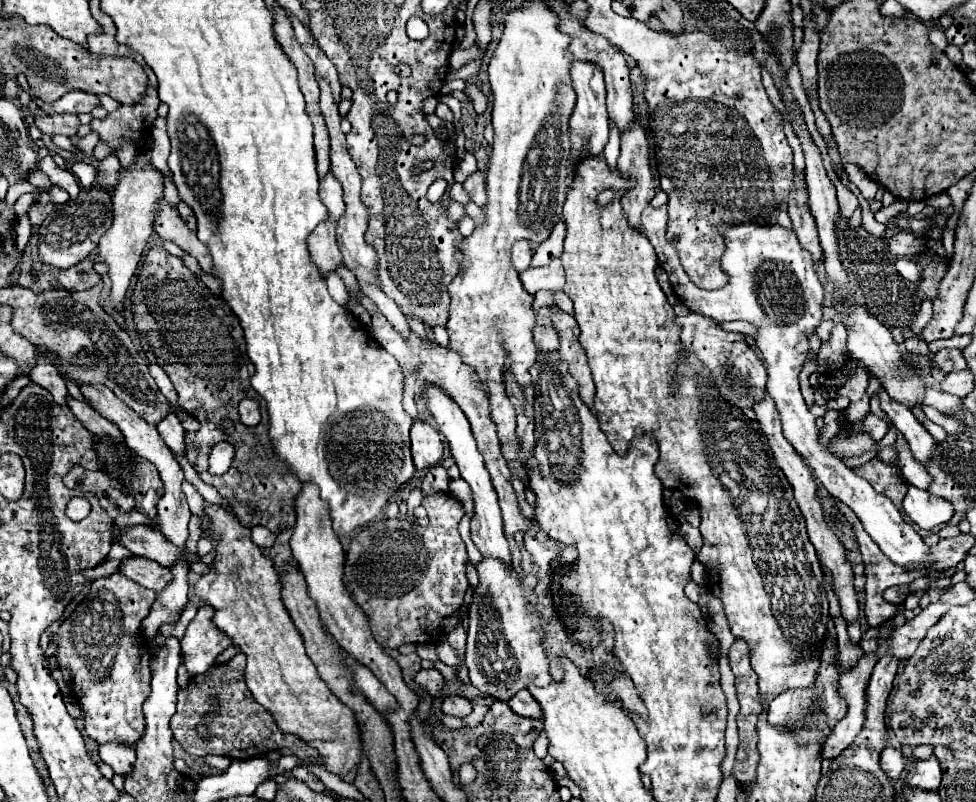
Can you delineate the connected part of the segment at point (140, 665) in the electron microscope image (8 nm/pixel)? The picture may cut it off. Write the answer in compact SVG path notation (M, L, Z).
M110 575L96 579L90 587L90 593L86 599L76 607L76 611L62 621L60 629L50 637L58 645L58 665L70 667L72 671L72 693L78 699L80 707L86 709L86 721L84 731L88 737L92 737L96 743L122 743L122 745L134 745L144 735L144 713L142 703L150 695L150 651L144 643L140 625L142 619L148 617L148 611L152 609L152 603L156 599L156 593L150 589L144 589L142 585L134 583L132 579L120 575Z

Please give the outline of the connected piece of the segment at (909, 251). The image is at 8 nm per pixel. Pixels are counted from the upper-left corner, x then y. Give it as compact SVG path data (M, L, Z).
M900 231L888 241L888 251L894 257L906 257L916 261L922 267L920 281L916 287L916 297L920 301L934 301L938 297L938 283L946 275L950 259L946 259L946 251L942 241L934 241L928 235L916 237L914 233Z

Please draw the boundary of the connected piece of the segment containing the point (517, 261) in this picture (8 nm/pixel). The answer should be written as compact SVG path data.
M516 241L514 247L512 247L512 263L514 263L514 267L518 271L524 271L524 269L528 269L530 259L532 259L530 243L528 241Z

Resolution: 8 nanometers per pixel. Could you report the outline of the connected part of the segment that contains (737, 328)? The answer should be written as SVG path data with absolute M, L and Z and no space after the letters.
M722 321L720 322L720 327L725 331L735 332L735 333L744 333L744 335L750 335L750 337L754 337L754 325L752 323L748 323L748 321Z

